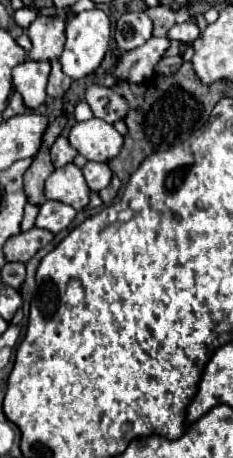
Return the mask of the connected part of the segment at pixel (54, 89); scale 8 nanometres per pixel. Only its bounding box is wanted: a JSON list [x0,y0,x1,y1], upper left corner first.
[48,59,72,99]

